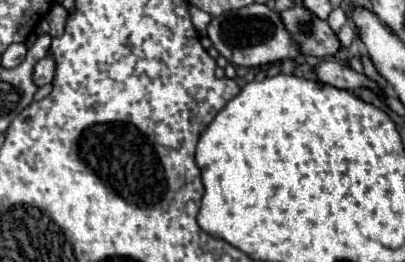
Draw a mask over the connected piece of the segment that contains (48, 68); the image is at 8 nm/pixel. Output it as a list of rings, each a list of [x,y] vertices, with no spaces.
[[[47,55],[47,57],[43,57],[43,59],[35,65],[35,69],[33,69],[33,83],[35,83],[37,87],[49,85],[49,83],[53,81],[53,75],[55,75],[55,63],[53,63],[53,59]]]

